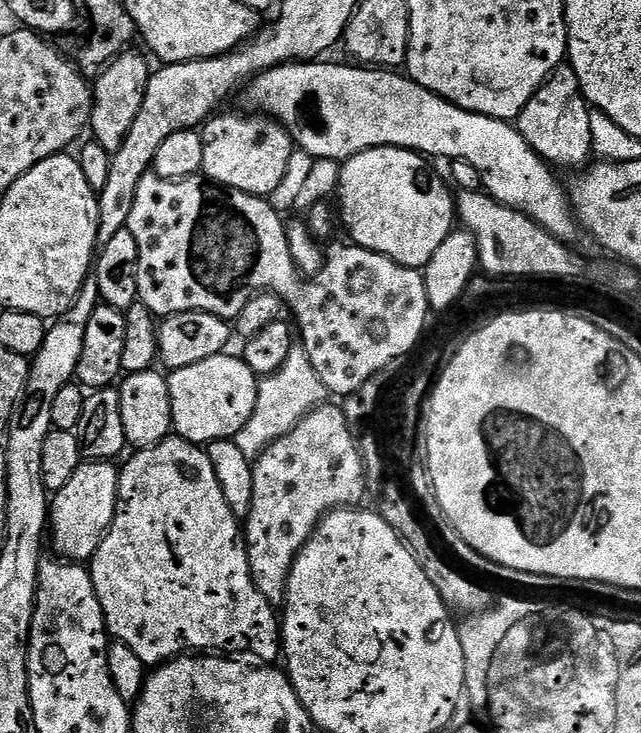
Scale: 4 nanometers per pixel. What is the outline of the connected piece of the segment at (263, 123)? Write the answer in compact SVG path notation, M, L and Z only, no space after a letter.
M267 114L220 115L213 115L202 128L203 175L213 184L251 196L271 197L278 182L282 182L286 174L286 166L290 166L290 154L294 151L292 135Z

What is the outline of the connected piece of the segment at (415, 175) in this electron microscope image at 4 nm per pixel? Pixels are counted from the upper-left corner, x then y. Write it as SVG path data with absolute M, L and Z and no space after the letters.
M371 148L343 161L339 165L340 185L336 192L340 195L338 220L348 231L347 239L359 248L382 254L407 268L424 269L430 258L434 258L438 246L442 246L442 242L446 242L453 232L457 219L453 193L448 193L449 185L444 185L428 169L427 163L429 161L421 153L411 148Z

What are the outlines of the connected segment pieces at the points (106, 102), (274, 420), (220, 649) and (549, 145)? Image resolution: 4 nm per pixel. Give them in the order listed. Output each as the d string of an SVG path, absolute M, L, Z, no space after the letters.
M125 50L111 60L107 68L95 77L92 88L92 136L91 139L102 150L108 153L117 152L126 142L126 136L130 134L130 126L134 126L134 118L138 118L138 110L142 110L142 98L146 94L146 86L150 75L150 67L142 57L136 53L136 50Z
M294 346L276 373L263 377L257 386L257 405L250 420L238 430L234 441L238 448L249 458L255 458L266 450L266 446L292 432L297 422L313 408L325 403L326 389L322 378L310 366L310 354L302 346Z
M170 434L162 442L158 442L154 446L149 448L142 448L131 453L133 456L125 462L124 468L119 469L120 473L120 485L118 486L118 498L116 499L116 517L113 518L112 524L108 528L107 534L104 535L104 540L98 546L98 550L92 556L90 561L90 571L92 573L92 581L94 582L94 590L98 594L98 602L102 606L102 614L104 615L104 625L108 628L109 637L113 641L130 646L130 650L134 650L134 654L138 654L138 658L142 658L142 662L146 666L159 666L167 661L175 660L177 656L187 653L189 650L200 650L196 648L212 648L213 653L216 654L244 654L240 652L249 652L252 656L257 656L257 661L260 662L276 662L281 659L282 656L282 624L278 619L277 609L274 607L267 598L258 590L258 586L254 582L252 577L252 571L250 570L250 558L248 557L248 546L244 542L242 535L242 524L239 519L236 518L234 513L231 512L230 506L227 505L226 497L223 493L222 486L219 485L218 477L214 472L214 466L211 465L211 460L208 457L207 451L199 444L192 444L189 441L184 440L182 437Z
M567 62L559 64L544 79L543 84L530 98L530 102L526 102L526 106L516 117L514 126L520 131L522 138L526 138L528 145L557 169L580 170L593 159L590 105L580 90L578 74L574 74L571 64Z

